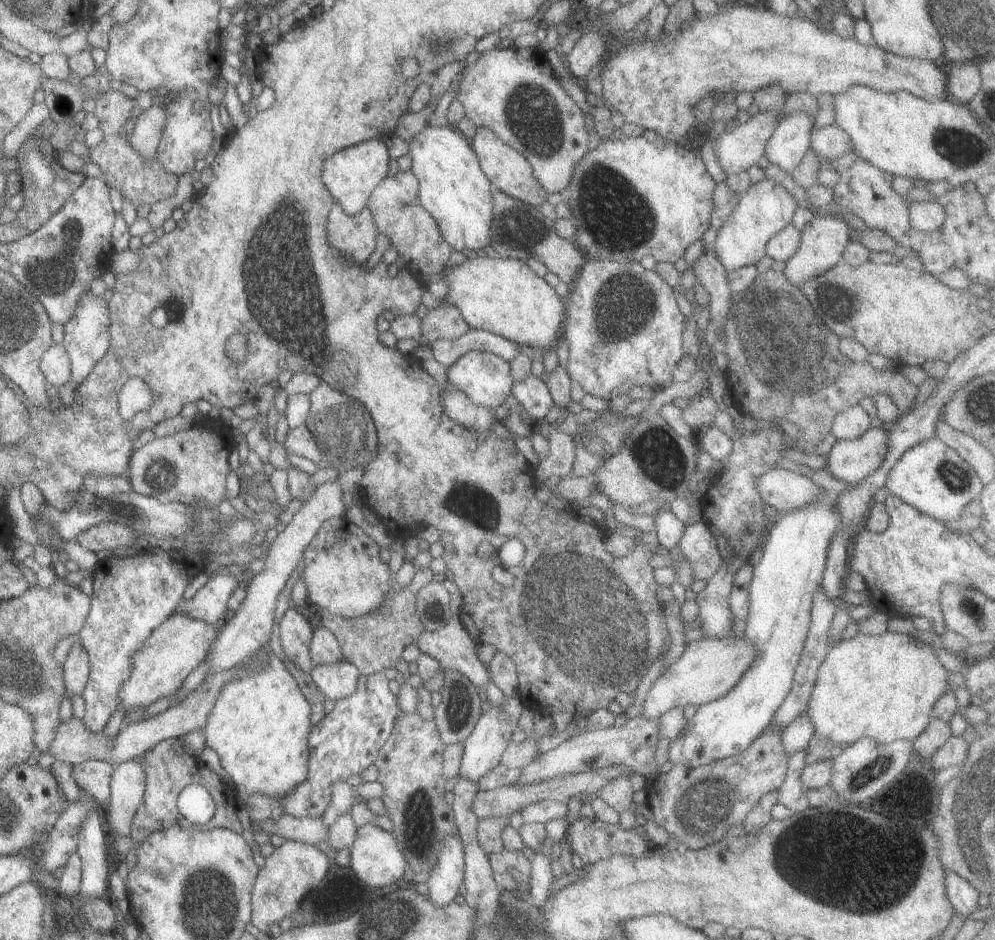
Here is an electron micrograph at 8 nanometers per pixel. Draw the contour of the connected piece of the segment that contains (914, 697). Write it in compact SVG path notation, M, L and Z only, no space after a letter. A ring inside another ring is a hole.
M886 630L878 635L858 632L848 640L837 638L831 643L816 670L816 683L803 713L813 725L813 735L826 738L833 744L850 745L861 737L880 743L890 743L895 739L912 741L930 721L933 705L949 690L947 672L935 656L933 647L911 635Z

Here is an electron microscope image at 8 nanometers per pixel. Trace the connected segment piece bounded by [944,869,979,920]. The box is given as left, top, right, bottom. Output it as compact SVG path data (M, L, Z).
M944 869L944 889L955 914L967 919L977 909L978 892L956 873Z

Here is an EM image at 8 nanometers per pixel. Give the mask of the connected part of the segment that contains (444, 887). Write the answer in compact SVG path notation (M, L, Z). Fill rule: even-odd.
M455 835L444 838L435 866L430 870L427 885L427 900L433 906L444 907L457 896L464 869L463 849Z

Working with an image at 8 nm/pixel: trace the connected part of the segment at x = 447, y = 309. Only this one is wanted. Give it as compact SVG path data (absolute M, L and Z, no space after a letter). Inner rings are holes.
M441 299L437 307L427 309L420 318L420 340L450 339L463 334L468 328L456 306Z

